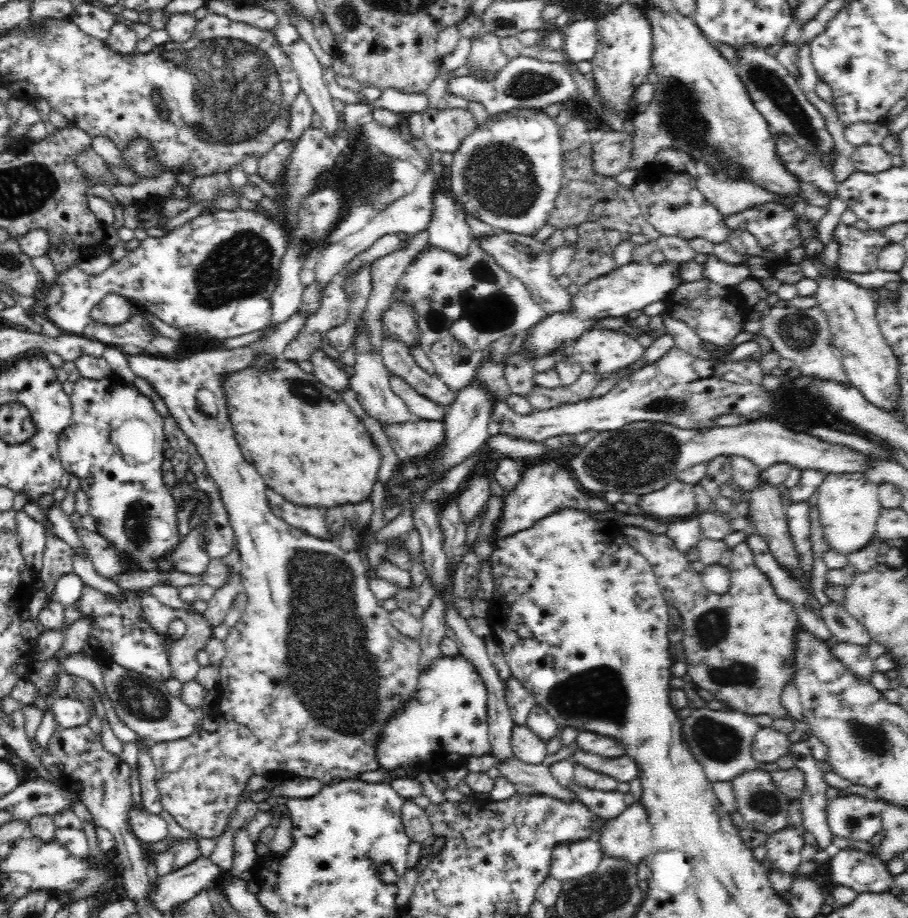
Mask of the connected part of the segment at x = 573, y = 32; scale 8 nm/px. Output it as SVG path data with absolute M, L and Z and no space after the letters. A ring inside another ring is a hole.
M579 19L564 28L563 52L578 64L591 62L599 47L598 27L593 19Z

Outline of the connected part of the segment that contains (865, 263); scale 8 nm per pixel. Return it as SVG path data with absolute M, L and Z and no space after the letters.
M844 223L835 226L833 239L840 244L837 269L856 274L877 270L877 255L891 243L878 229L862 231Z

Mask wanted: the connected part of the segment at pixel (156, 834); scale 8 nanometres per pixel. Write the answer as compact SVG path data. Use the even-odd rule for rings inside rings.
M132 803L128 812L131 831L144 842L155 843L166 838L169 831L166 822L159 815L152 815L145 809L140 810Z

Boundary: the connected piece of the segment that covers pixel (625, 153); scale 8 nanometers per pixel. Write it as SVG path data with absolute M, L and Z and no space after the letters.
M604 128L601 141L593 145L593 171L600 176L618 176L627 169L632 156L632 134L626 131L608 131Z

